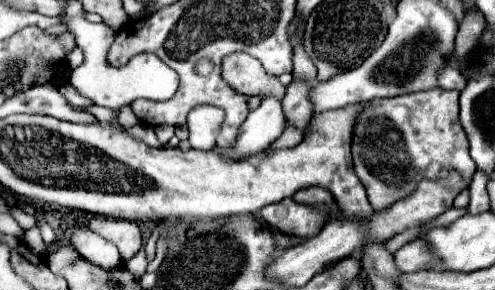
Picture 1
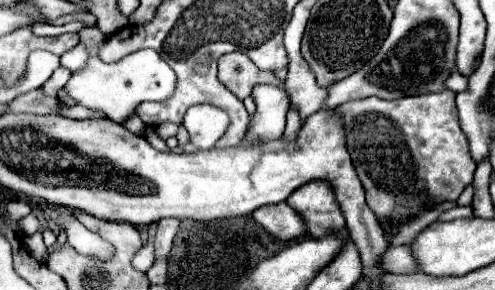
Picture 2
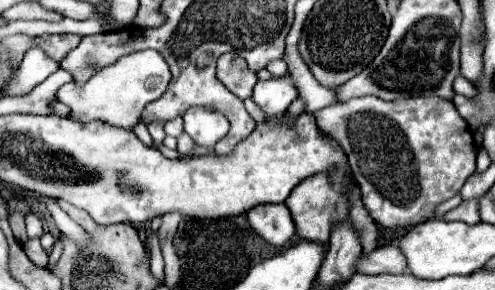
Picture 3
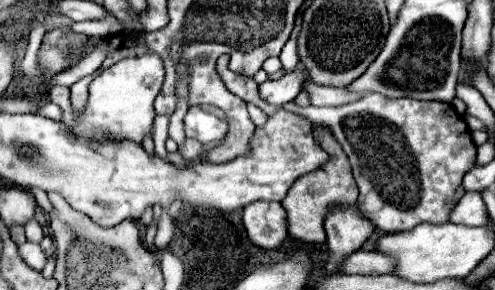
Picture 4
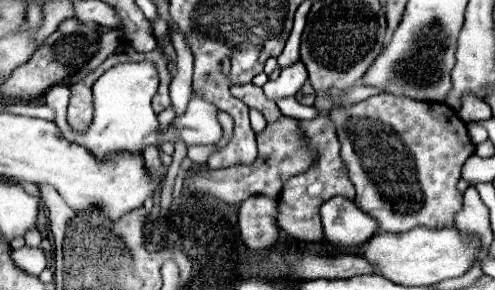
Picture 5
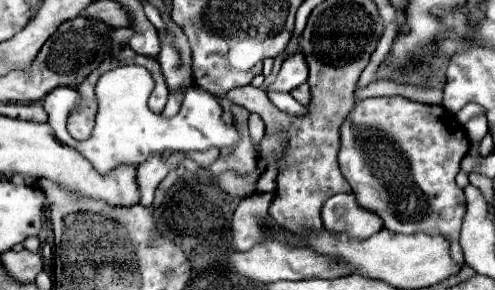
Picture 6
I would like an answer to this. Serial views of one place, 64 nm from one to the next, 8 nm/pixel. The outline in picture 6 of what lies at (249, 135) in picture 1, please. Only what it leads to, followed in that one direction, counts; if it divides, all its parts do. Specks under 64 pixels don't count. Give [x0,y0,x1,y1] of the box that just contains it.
[270,48,308,92]

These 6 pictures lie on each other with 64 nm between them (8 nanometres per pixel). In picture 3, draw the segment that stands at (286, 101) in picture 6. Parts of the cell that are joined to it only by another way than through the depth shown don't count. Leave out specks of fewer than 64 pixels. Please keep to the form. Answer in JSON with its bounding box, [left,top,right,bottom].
[312,96,476,230]

